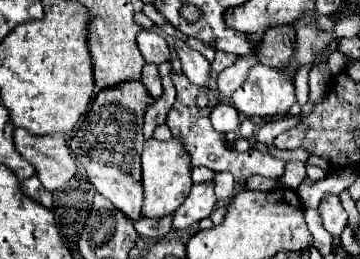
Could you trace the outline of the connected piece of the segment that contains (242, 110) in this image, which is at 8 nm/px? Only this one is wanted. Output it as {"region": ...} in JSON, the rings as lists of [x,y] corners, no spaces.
{"region":[[[252,66],[240,90],[232,94],[232,106],[244,118],[264,118],[288,110],[296,102],[294,84],[276,68]]]}

